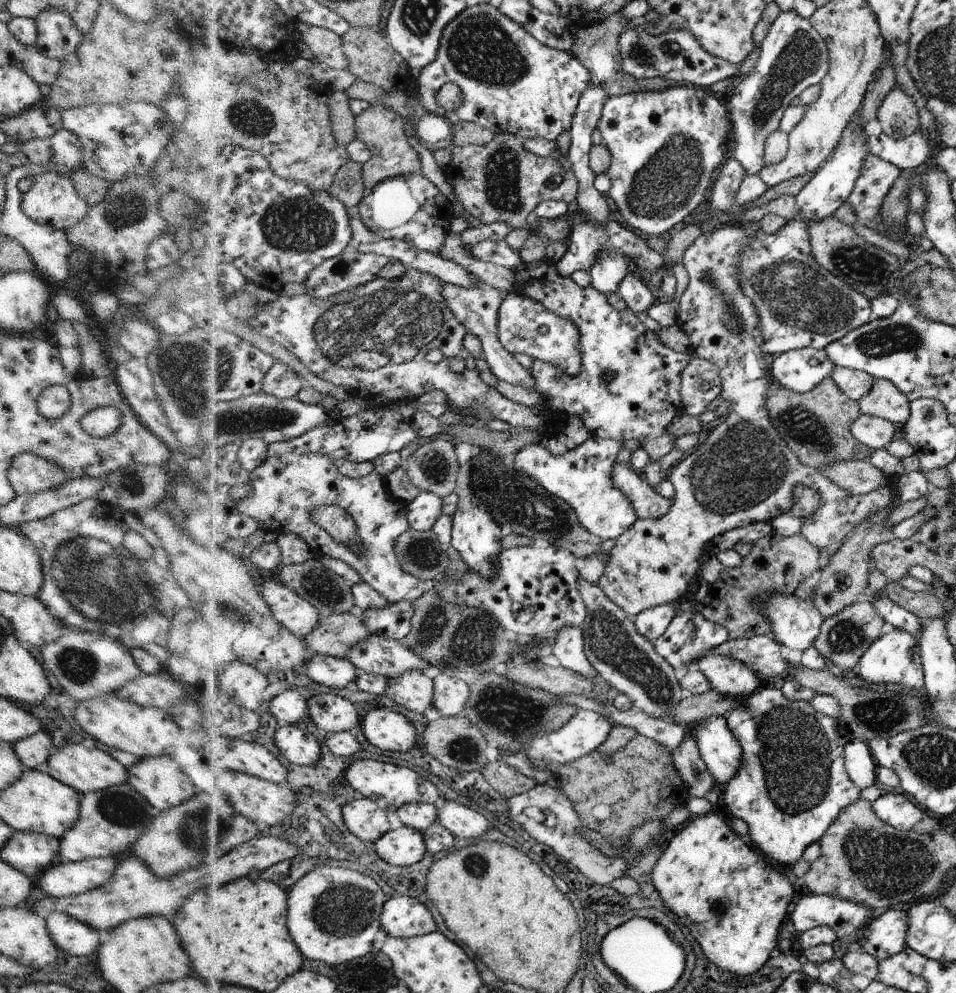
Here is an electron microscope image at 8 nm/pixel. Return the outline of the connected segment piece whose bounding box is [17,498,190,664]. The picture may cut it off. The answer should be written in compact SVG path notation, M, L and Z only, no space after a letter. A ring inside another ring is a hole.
M86 498L46 518L26 521L17 529L32 542L40 555L44 584L35 597L54 618L63 622L68 630L100 632L117 639L126 648L142 648L166 664L171 657L167 636L172 619L177 612L189 606L190 599L172 576L168 555L160 540L144 526L135 511ZM130 530L140 533L152 546L151 557L141 559L124 548L122 537Z

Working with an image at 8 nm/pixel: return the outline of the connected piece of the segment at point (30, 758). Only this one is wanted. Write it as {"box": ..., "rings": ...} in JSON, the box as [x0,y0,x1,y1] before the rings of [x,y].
{"box":[12,728,54,769],"rings":[[[43,728],[14,742],[12,748],[14,748],[16,756],[20,758],[20,762],[28,769],[36,769],[37,766],[46,762],[54,750],[50,734]]]}

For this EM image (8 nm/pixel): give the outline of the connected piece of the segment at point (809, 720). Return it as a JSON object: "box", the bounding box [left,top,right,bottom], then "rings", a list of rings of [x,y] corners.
{"box":[720,684,858,867],"rings":[[[771,684],[761,687],[751,697],[741,700],[738,708],[732,710],[725,717],[732,734],[742,744],[743,766],[731,781],[728,781],[728,784],[723,789],[720,789],[724,793],[722,804],[726,806],[733,817],[741,818],[748,824],[749,831],[747,837],[752,838],[752,844],[758,850],[764,851],[764,856],[766,856],[770,863],[781,867],[793,867],[802,858],[802,854],[804,854],[804,850],[808,846],[814,844],[814,842],[819,842],[823,834],[830,828],[832,822],[837,820],[842,810],[850,806],[852,802],[858,801],[858,786],[846,774],[843,757],[844,747],[848,744],[849,739],[853,737],[853,734],[840,717],[836,719],[830,718],[830,716],[826,716],[821,712],[816,712],[809,702],[792,702],[782,690],[776,689]]]}

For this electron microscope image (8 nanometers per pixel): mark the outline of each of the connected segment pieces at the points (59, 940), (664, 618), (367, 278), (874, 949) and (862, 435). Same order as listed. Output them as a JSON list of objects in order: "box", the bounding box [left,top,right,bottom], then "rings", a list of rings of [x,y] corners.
[{"box":[45,912,104,956],"rings":[[[52,912],[45,919],[56,948],[70,956],[96,952],[104,937],[92,926],[62,912]]]},{"box":[634,600,681,641],"rings":[[[681,600],[675,602],[668,602],[660,606],[652,607],[651,609],[643,610],[638,617],[634,618],[634,626],[636,630],[650,641],[655,641],[660,638],[670,622],[676,616],[676,604]]]},{"box":[305,250,398,299],"rings":[[[347,250],[340,257],[320,265],[305,285],[314,298],[327,299],[352,287],[370,284],[380,276],[385,266],[394,262],[398,260],[378,253],[354,253]]]},{"box":[859,909,908,960],"rings":[[[886,909],[876,914],[859,942],[861,949],[876,960],[886,960],[906,949],[908,915],[906,909]]]},{"box":[850,415,900,450],"rings":[[[860,415],[850,426],[851,433],[864,446],[874,450],[887,448],[900,435],[899,426],[889,420],[870,415]]]}]

